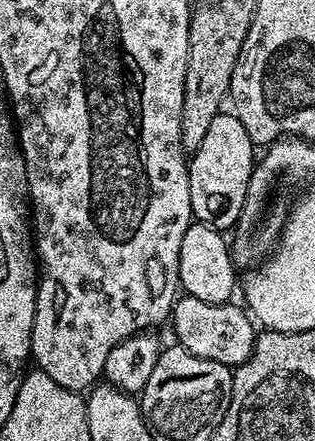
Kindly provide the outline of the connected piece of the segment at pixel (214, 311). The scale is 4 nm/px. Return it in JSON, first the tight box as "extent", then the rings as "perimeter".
{"extent":[169,295,257,367],"perimeter":[[[179,295],[171,308],[169,326],[175,332],[174,340],[182,349],[188,349],[201,359],[213,359],[213,363],[232,367],[245,363],[255,346],[257,325],[246,308],[238,309],[235,303],[205,303],[205,299]]]}

